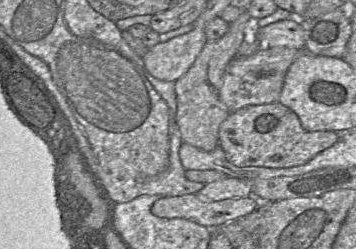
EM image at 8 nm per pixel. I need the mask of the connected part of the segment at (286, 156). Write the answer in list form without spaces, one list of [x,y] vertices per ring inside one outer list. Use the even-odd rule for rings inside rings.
[[[277,101],[230,112],[219,128],[218,145],[237,167],[289,168],[307,163],[339,138],[335,131],[305,130],[297,114]]]

